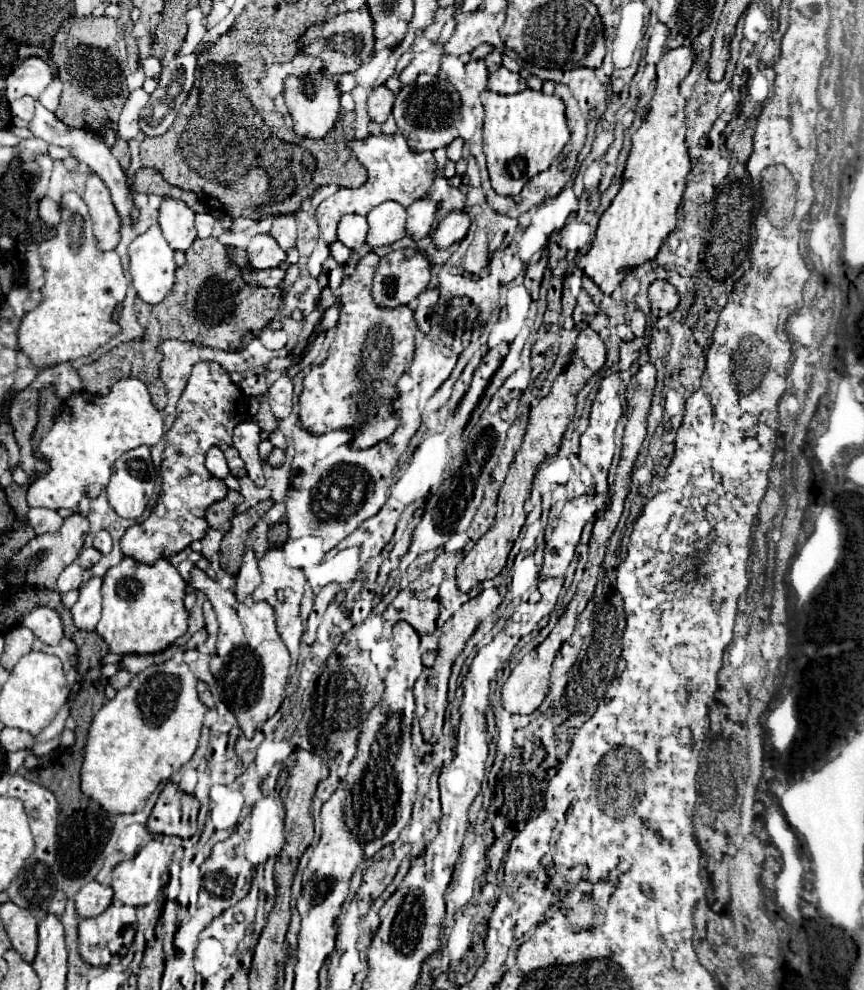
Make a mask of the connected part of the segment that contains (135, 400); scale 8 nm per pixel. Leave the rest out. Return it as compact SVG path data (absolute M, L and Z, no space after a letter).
M123 377L119 379L105 395L91 395L85 391L73 393L69 399L63 401L61 413L53 419L53 427L39 443L39 453L49 461L49 471L33 479L27 489L27 503L29 507L49 507L61 509L67 507L71 511L77 509L77 503L83 497L97 497L109 483L111 467L117 457L125 451L135 449L139 445L155 445L163 435L163 417L159 409L153 405L147 385L137 377Z

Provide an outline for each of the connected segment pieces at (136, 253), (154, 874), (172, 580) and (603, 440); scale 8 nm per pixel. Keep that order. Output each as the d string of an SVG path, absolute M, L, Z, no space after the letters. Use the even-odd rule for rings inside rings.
M159 225L149 227L143 235L139 235L129 245L129 271L131 271L131 277L133 277L135 291L143 301L147 301L151 305L161 303L165 299L165 295L171 291L173 281L175 281L175 269L177 269L173 255L175 255L175 251L163 239Z
M153 839L151 843L147 843L133 859L129 861L121 861L113 873L111 873L111 887L113 887L113 903L117 905L147 905L151 903L159 891L161 891L161 877L163 873L167 873L171 863L171 855L165 849L165 845L157 839Z
M125 557L103 575L103 615L95 631L105 639L111 653L151 655L167 649L187 631L189 611L183 605L187 581L167 559L153 565Z
M619 373L607 375L601 383L601 389L593 401L591 407L591 421L587 431L581 435L581 451L579 451L579 459L585 467L593 467L595 471L595 481L607 481L607 467L613 461L613 453L615 453L615 425L623 413L623 405L619 399L619 387L621 387L621 379ZM599 471L599 475L597 475Z

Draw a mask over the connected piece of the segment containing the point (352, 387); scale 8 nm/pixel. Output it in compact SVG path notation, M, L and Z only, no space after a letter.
M373 251L367 253L359 261L357 271L349 279L343 279L343 283L333 291L343 301L335 341L329 347L329 355L325 363L311 367L311 371L307 373L307 377L303 379L303 391L299 395L301 427L313 435L329 433L335 429L347 429L353 433L349 443L351 449L369 449L377 445L379 441L387 439L399 427L399 413L393 407L397 397L397 381L411 365L413 351L415 351L417 323L413 319L411 307L401 305L395 309L381 309L375 305L371 297L371 281L373 281L377 263L379 263L379 257Z

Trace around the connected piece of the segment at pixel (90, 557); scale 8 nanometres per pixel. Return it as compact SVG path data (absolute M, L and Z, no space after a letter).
M89 547L89 549L83 549L81 555L79 555L79 563L83 569L89 569L91 565L95 565L97 561L101 559L101 553L95 549L95 547Z

